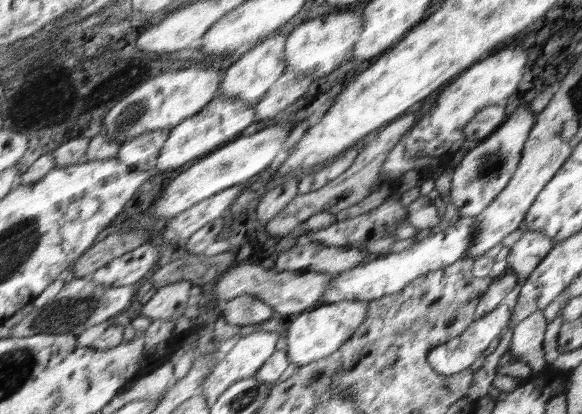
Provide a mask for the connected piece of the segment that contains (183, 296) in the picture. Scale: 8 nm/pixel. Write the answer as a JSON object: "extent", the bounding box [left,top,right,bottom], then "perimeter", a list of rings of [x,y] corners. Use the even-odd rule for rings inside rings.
{"extent":[141,281,193,320],"perimeter":[[[184,281],[159,290],[158,293],[143,305],[141,314],[153,320],[173,318],[179,308],[189,302],[193,283]]]}

